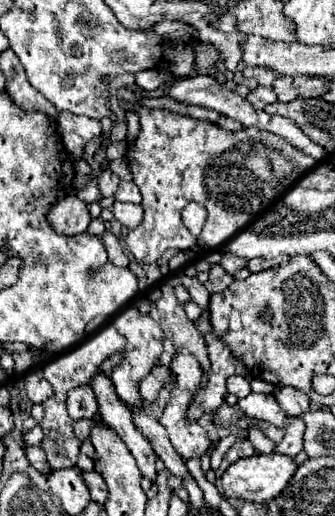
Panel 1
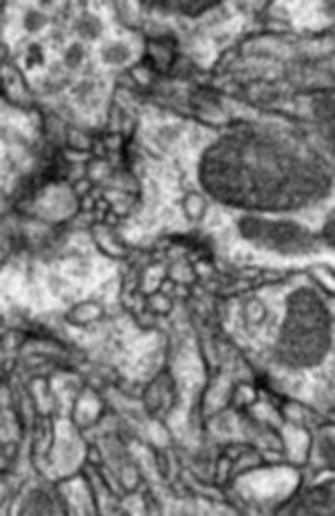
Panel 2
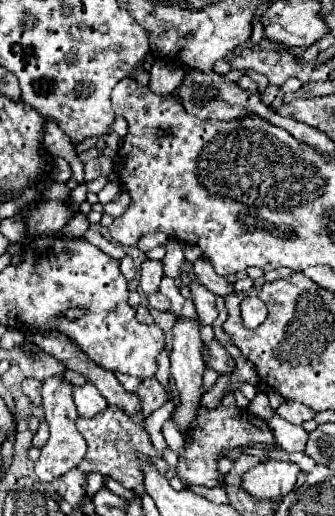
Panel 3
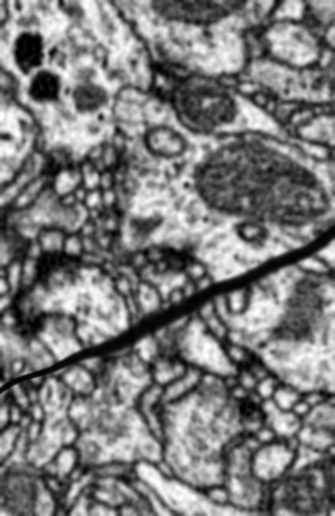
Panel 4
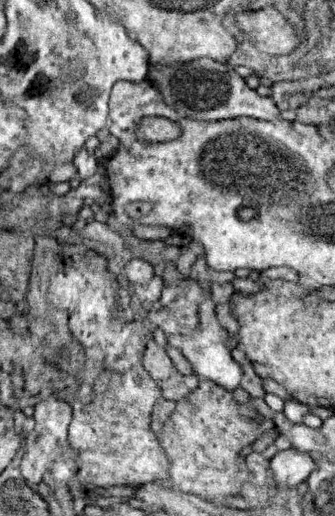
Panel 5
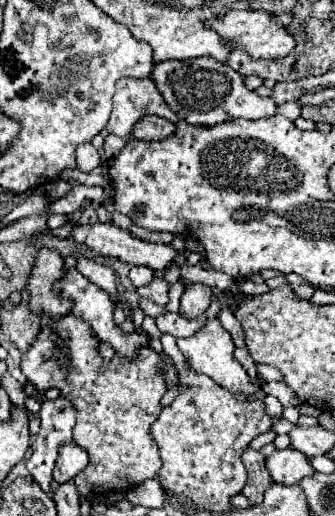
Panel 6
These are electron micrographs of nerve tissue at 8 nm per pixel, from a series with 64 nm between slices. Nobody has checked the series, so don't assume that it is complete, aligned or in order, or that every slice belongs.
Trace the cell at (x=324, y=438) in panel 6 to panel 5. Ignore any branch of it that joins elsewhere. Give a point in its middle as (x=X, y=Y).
(x=304, y=439)

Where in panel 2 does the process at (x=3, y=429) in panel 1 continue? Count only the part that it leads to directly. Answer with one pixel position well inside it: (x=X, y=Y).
(x=10, y=429)

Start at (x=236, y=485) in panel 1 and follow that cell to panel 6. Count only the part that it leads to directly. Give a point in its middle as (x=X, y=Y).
(x=287, y=467)

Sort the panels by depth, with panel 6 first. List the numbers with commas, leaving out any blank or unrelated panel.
6, 5, 4, 3, 2, 1

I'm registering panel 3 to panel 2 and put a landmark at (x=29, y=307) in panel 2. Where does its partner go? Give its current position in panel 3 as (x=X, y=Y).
(x=27, y=310)

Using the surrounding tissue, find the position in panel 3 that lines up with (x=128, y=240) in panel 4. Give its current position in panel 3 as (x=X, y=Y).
(x=129, y=223)

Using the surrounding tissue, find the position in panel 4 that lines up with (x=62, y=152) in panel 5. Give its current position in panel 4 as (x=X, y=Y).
(x=67, y=161)

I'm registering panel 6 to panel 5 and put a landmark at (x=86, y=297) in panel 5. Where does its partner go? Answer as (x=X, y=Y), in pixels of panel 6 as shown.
(x=88, y=297)

